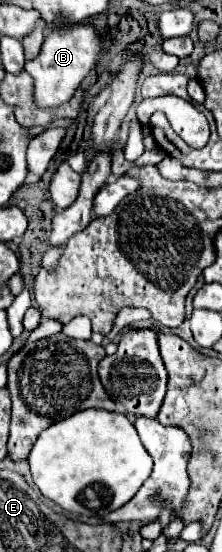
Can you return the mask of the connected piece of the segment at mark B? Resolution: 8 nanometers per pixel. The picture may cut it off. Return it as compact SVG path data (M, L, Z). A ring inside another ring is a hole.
M79 23L73 27L63 27L63 29L53 31L45 39L41 53L33 61L25 63L25 71L35 81L35 89L33 89L35 105L39 105L39 109L53 109L53 107L67 103L73 97L79 83L83 81L83 77L95 67L99 53L103 53L103 51L105 51L105 47L103 47L97 31L89 23L85 23L85 25Z

